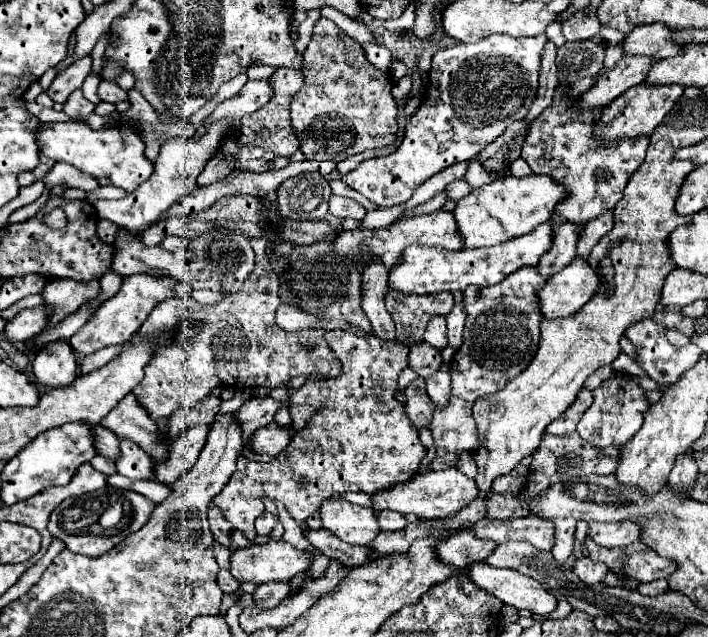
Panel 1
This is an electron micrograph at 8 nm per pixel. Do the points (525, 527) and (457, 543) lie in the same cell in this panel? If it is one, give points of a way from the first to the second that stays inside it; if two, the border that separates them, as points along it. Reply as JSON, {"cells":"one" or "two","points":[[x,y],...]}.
{"cells":"two","points":[[471,529],[476,533],[476,536],[478,538],[484,540],[491,540],[499,544]]}

